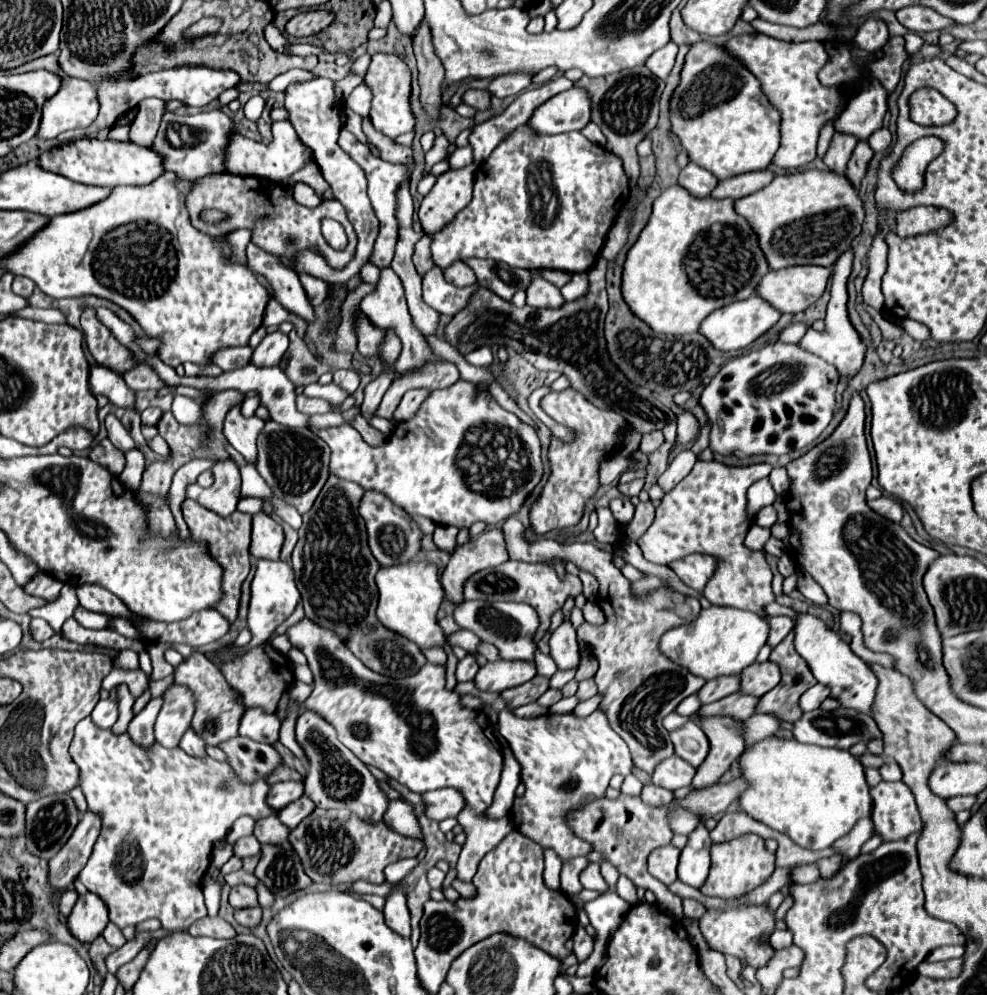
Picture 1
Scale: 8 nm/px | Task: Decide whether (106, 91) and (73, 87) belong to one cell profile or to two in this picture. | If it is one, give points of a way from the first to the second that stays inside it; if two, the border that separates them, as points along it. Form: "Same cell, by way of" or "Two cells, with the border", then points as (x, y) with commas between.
Two cells, with the border (56, 142), (59, 134), (69, 130), (86, 128), (95, 121), (99, 113), (99, 101), (97, 100), (95, 84)

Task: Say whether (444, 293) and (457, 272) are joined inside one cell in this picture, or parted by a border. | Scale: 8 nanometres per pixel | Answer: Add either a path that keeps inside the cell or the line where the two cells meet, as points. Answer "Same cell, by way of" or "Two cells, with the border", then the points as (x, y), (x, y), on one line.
Two cells, with the border (442, 269), (444, 279), (448, 281), (449, 284), (453, 283), (455, 286), (458, 286), (459, 288), (464, 288), (477, 283)

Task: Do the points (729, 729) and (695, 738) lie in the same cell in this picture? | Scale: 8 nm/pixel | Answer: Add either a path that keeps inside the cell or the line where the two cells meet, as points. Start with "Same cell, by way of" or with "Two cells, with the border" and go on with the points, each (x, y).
Two cells, with the border (697, 722), (707, 735), (710, 744), (709, 755), (697, 769)

